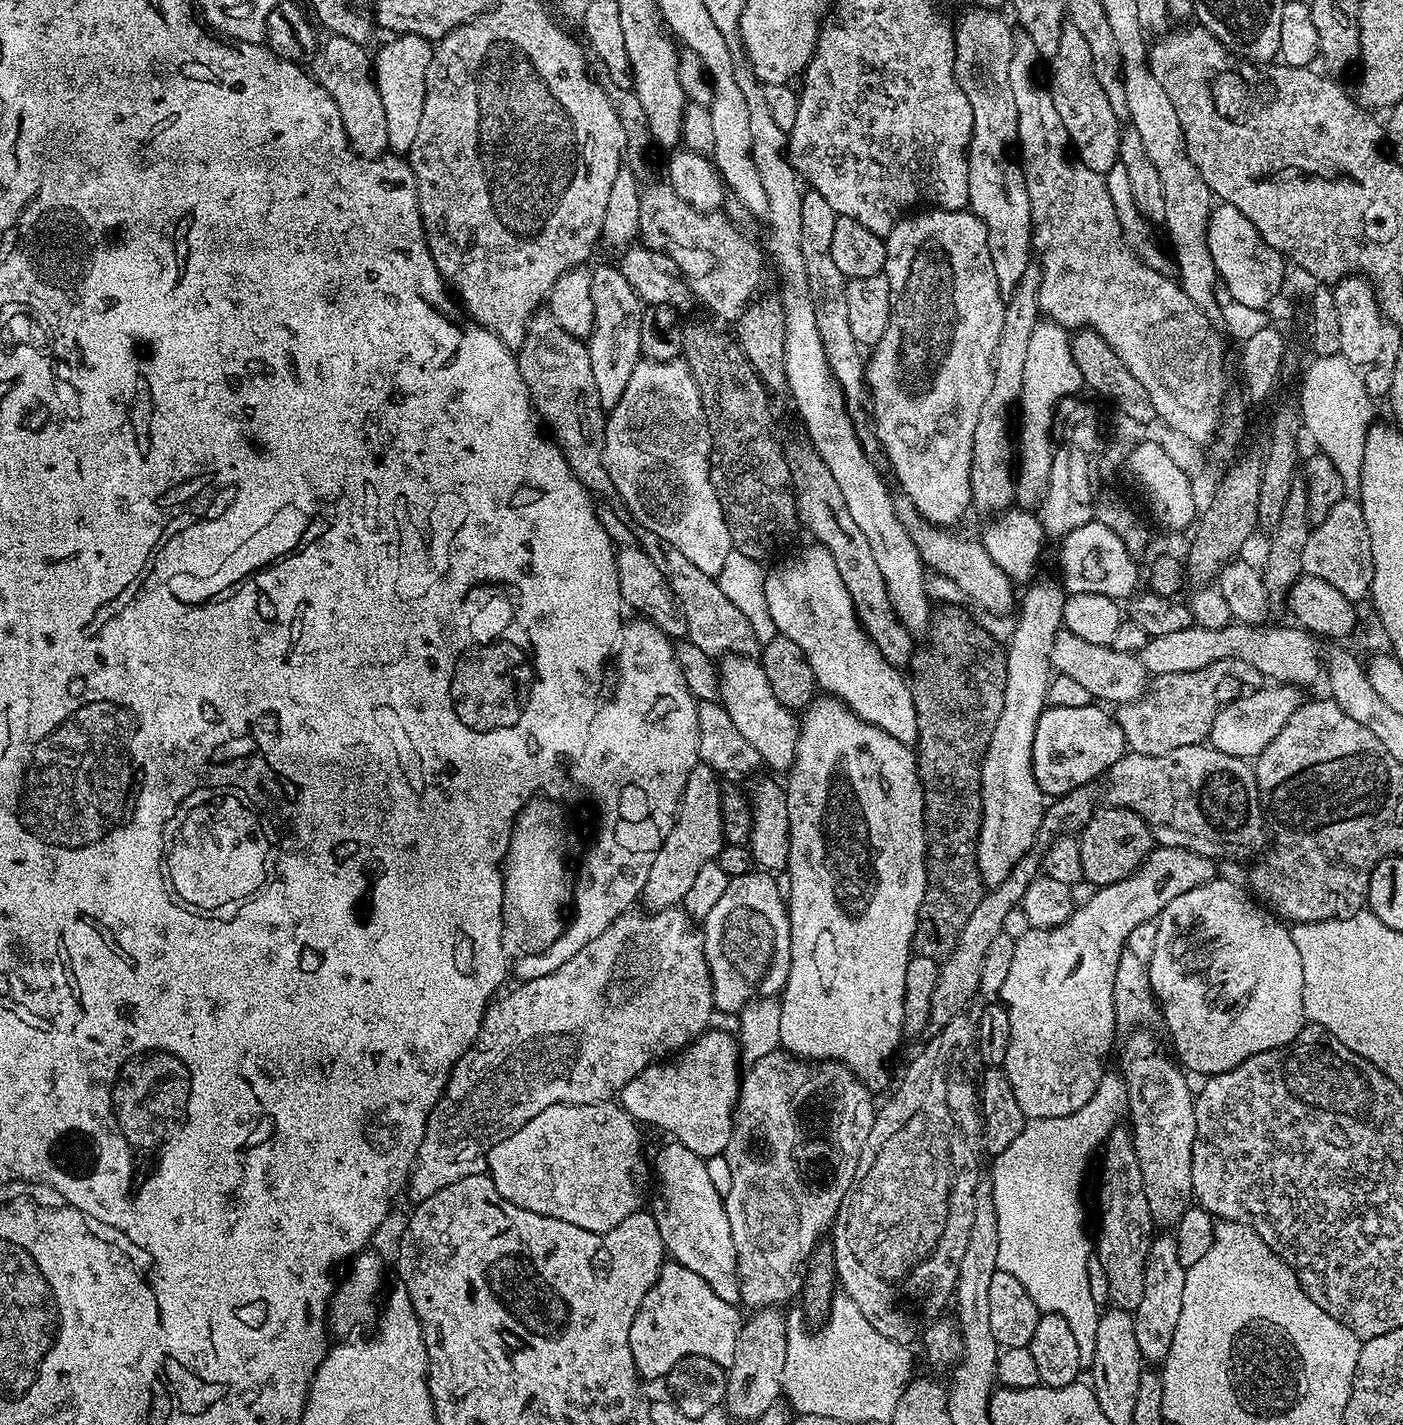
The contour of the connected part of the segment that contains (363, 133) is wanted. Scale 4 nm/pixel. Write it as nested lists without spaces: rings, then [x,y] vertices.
[[[329,35],[327,39],[328,41],[325,44],[323,41],[319,45],[314,61],[314,67],[316,67],[314,78],[326,90],[326,94],[330,94],[334,98],[334,102],[338,106],[338,114],[342,118],[342,126],[346,130],[348,147],[354,149],[360,156],[369,158],[385,155],[389,151],[388,131],[386,130],[386,109],[382,107],[382,98],[378,94],[374,64],[370,59],[370,52],[369,56],[367,52],[369,49],[350,38]]]

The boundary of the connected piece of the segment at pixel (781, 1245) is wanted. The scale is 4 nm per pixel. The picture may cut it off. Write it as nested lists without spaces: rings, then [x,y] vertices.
[[[777,1050],[759,1058],[753,1064],[747,1065],[740,1081],[740,1096],[736,1100],[736,1111],[732,1118],[730,1142],[724,1147],[722,1155],[730,1166],[730,1178],[734,1182],[730,1185],[730,1194],[724,1198],[726,1218],[730,1218],[730,1234],[734,1234],[734,1250],[738,1258],[738,1278],[740,1279],[740,1298],[743,1307],[748,1310],[758,1308],[774,1308],[784,1306],[787,1300],[801,1295],[804,1286],[804,1272],[808,1268],[808,1260],[817,1244],[821,1243],[820,1236],[833,1227],[836,1212],[840,1203],[846,1198],[850,1186],[854,1182],[854,1170],[858,1170],[858,1158],[862,1158],[862,1146],[866,1146],[866,1137],[870,1134],[870,1126],[874,1126],[878,1108],[874,1103],[873,1093],[861,1082],[846,1065],[837,1060],[825,1060],[820,1063],[801,1060],[791,1052]]]

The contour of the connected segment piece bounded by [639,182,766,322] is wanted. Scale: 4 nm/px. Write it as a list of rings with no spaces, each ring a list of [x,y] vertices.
[[[661,182],[661,184],[652,184],[643,189],[640,194],[640,201],[642,202],[642,218],[640,219],[640,234],[639,239],[642,241],[642,244],[647,248],[652,248],[654,251],[661,252],[666,255],[667,258],[672,258],[677,264],[677,268],[680,271],[681,277],[688,283],[688,289],[692,292],[695,299],[701,304],[704,303],[710,311],[713,312],[716,316],[721,316],[724,320],[729,320],[729,322],[735,322],[739,320],[744,309],[748,307],[750,301],[753,299],[752,296],[760,288],[760,283],[764,280],[764,260],[766,264],[766,256],[762,251],[761,245],[760,248],[756,244],[751,244],[746,237],[743,236],[741,225],[734,223],[727,214],[723,211],[719,212],[699,212],[694,210],[692,206],[687,204],[683,198],[678,198],[678,194],[672,189],[672,185],[667,182]]]

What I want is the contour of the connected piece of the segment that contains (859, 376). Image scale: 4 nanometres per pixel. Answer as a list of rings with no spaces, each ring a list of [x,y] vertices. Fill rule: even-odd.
[[[811,190],[803,193],[802,202],[802,262],[806,262],[806,286],[814,306],[814,318],[818,322],[818,334],[822,338],[822,346],[826,350],[826,362],[832,371],[832,377],[840,383],[840,389],[844,392],[844,398],[849,405],[856,406],[860,399],[865,399],[866,385],[864,382],[865,357],[860,357],[861,345],[857,344],[854,334],[850,334],[850,316],[846,314],[846,286],[848,280],[838,270],[838,265],[834,263],[834,258],[830,254],[830,238],[834,238],[834,222],[836,221],[836,211],[822,198],[822,194]]]

